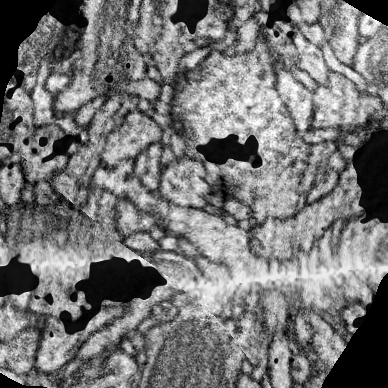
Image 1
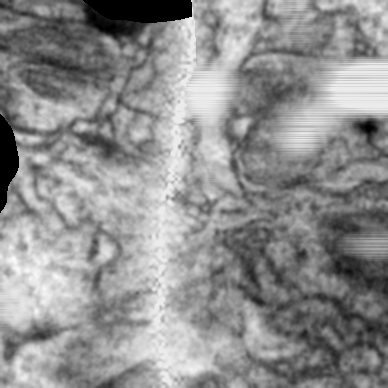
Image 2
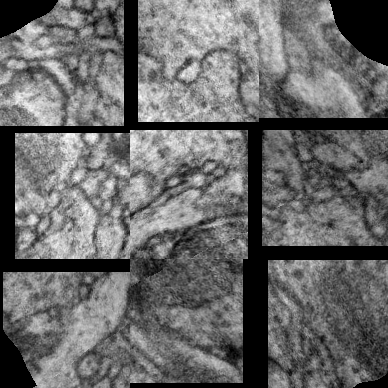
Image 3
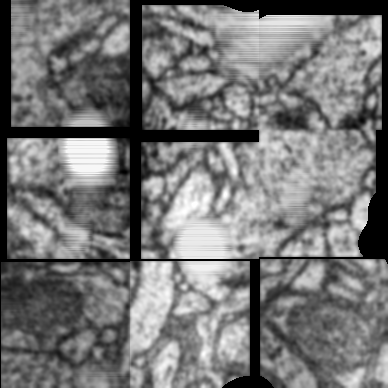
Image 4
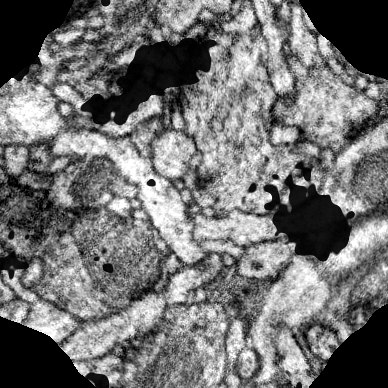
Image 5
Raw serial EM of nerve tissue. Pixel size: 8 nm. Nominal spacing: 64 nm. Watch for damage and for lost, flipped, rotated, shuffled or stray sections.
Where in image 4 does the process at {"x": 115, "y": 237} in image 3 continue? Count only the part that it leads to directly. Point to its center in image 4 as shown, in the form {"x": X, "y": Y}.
{"x": 234, "y": 97}

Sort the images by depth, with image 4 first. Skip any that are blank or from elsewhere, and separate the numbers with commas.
4, 1, 5, 2, 3

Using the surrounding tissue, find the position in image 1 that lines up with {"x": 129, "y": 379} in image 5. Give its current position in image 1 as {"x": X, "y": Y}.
{"x": 138, "y": 367}

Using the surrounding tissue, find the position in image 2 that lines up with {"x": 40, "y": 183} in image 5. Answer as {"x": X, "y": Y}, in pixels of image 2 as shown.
{"x": 281, "y": 41}

